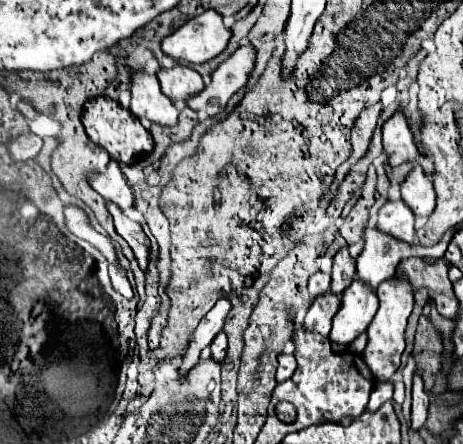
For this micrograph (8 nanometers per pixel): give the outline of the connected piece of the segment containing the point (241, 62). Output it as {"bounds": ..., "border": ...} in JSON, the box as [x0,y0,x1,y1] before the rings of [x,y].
{"bounds":[184,46,254,116],"border":[[[242,46],[238,48],[226,62],[222,62],[214,72],[208,86],[196,96],[190,96],[184,104],[196,112],[206,116],[216,116],[226,108],[226,102],[234,92],[246,86],[248,74],[254,68],[254,48]]]}

